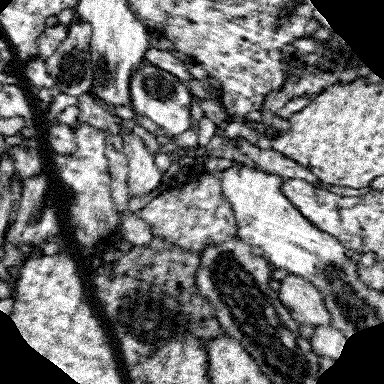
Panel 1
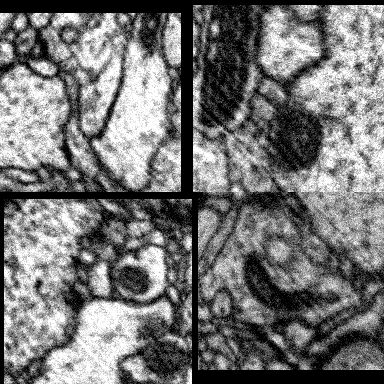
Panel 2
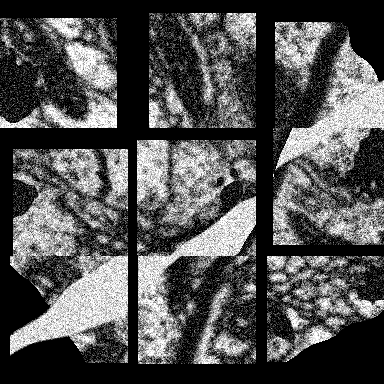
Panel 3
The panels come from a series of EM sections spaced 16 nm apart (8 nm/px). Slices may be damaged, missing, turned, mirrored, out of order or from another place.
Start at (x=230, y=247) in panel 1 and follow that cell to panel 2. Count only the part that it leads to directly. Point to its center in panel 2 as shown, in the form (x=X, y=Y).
(x=217, y=99)

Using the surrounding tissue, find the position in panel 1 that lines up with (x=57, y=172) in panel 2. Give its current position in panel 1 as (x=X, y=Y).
(x=274, y=134)

